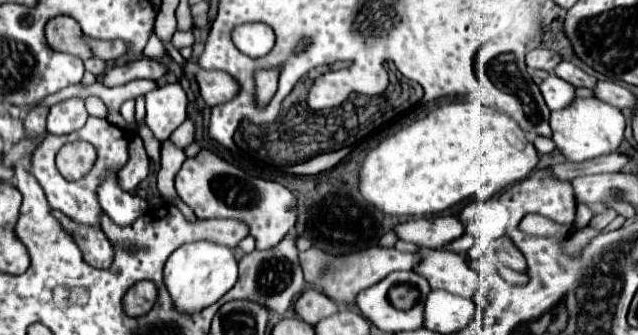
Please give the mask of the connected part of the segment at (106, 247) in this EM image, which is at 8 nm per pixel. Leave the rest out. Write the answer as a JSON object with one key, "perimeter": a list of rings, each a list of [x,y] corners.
{"perimeter":[[[54,211],[54,217],[62,223],[62,227],[74,237],[74,241],[80,245],[84,259],[98,269],[106,269],[114,261],[114,245],[104,235],[104,231],[98,225],[74,225],[70,217],[64,213]]]}

